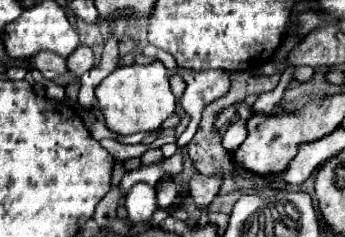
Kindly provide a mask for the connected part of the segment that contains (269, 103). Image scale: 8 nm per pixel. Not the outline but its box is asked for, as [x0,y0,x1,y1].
[252,66,294,115]

